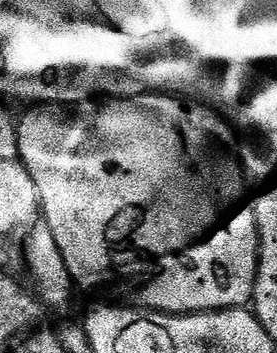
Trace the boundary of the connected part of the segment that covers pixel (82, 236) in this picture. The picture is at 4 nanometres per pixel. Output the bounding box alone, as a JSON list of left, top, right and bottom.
[16,95,260,313]

